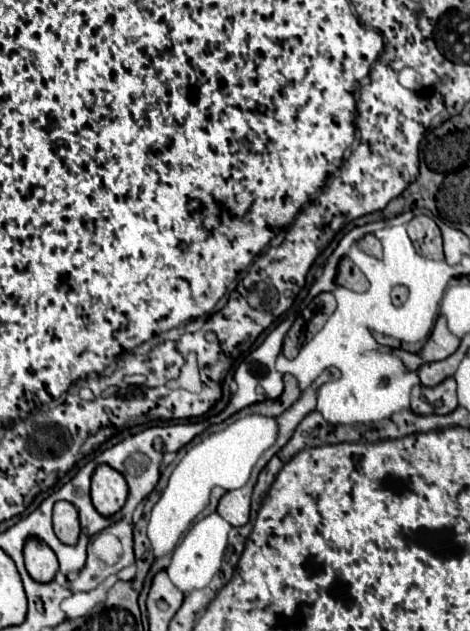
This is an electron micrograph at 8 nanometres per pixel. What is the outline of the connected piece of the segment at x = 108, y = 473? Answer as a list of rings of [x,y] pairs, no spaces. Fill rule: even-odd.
[[[99,465],[91,479],[91,499],[99,515],[115,515],[127,499],[127,481],[109,465]]]

